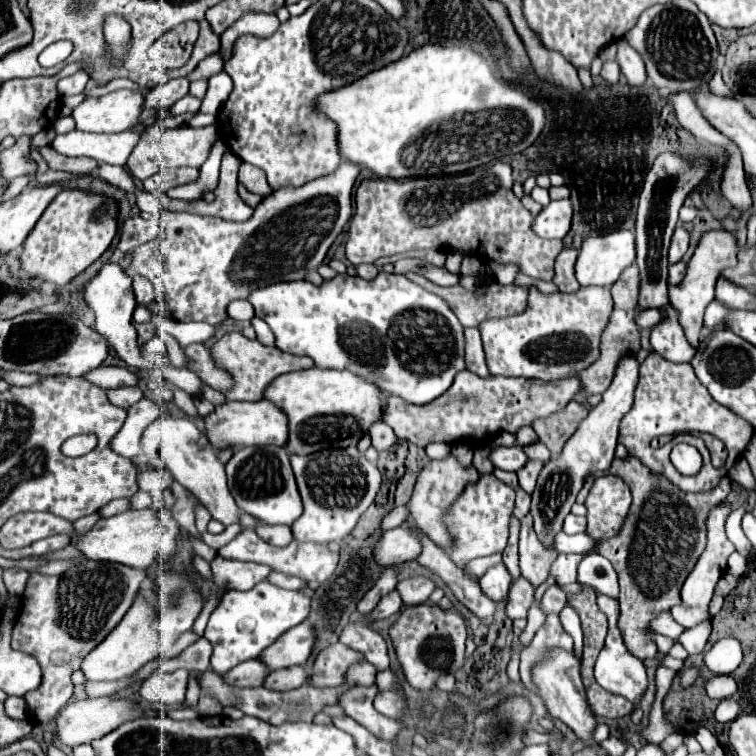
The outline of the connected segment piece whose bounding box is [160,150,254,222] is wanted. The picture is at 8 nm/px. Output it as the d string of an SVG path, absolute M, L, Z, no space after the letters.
M230 150L224 154L222 158L222 166L220 166L220 182L214 190L216 198L214 202L184 202L184 200L172 200L166 196L160 196L164 208L170 210L192 210L198 214L214 214L220 218L228 218L228 220L246 220L252 216L252 208L238 196L238 166L240 166L240 158L234 156Z

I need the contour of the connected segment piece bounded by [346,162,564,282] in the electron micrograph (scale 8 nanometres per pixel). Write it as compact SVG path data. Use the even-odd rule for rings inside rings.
M498 162L490 168L478 168L474 172L468 172L468 174L456 174L456 176L444 176L442 178L406 178L396 180L394 178L372 178L372 180L364 180L358 190L356 190L356 212L350 220L350 228L348 228L348 242L346 242L346 258L356 266L356 264L362 264L362 262L374 262L378 258L384 258L384 256L394 256L394 254L402 254L402 252L410 252L410 250L442 250L442 252L452 252L452 250L466 250L466 252L476 252L478 248L488 248L490 252L494 252L494 256L498 258L500 254L500 260L492 260L492 262L498 262L498 264L514 264L518 266L518 270L534 280L552 280L554 276L554 258L560 254L560 250L564 248L562 240L544 240L540 236L534 234L532 230L532 222L534 222L534 216L522 206L522 202L514 196L512 192L512 168L510 164L504 164L504 162Z

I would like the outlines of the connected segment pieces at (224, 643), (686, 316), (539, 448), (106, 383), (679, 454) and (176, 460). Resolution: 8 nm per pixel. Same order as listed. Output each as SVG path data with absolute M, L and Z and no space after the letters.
M266 580L246 592L236 592L236 590L226 592L220 604L212 610L204 632L204 638L208 638L214 646L210 668L218 674L224 674L226 670L234 668L238 662L256 658L278 636L304 622L308 618L308 612L310 612L308 596L294 590L282 590Z
M724 228L720 230L710 230L704 232L698 240L696 252L688 262L688 272L684 276L684 280L676 286L670 286L668 296L670 296L670 304L680 310L680 322L684 326L684 332L687 340L698 350L700 344L699 334L702 324L704 324L704 310L706 306L714 300L714 286L716 280L720 276L722 270L726 268L734 268L738 264L738 240L732 232L726 232Z
M534 442L534 444L528 444L522 448L524 454L530 458L530 460L540 460L540 462L546 462L546 458L550 458L550 450L546 448L546 444L542 442Z
M100 366L98 370L90 370L90 374L86 374L86 380L100 388L120 388L120 386L136 386L140 378L138 374L126 368Z
M676 444L672 448L670 460L678 468L678 472L682 472L686 476L692 476L692 474L696 474L702 468L700 452L694 446L690 446L690 444Z
M162 414L160 418L156 418L142 436L158 436L156 440L156 448L158 454L162 456L166 468L172 472L172 476L186 488L190 490L212 514L214 520L222 522L224 526L238 522L240 510L226 486L226 474L224 474L224 464L218 460L214 448L210 446L208 438L204 436L204 432L200 432L194 422L186 416L168 416Z

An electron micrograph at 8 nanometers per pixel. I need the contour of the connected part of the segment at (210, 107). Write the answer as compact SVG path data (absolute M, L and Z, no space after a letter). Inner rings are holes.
M218 72L208 80L208 92L202 100L200 110L206 114L218 114L220 106L226 102L226 98L232 92L232 78L226 72Z

